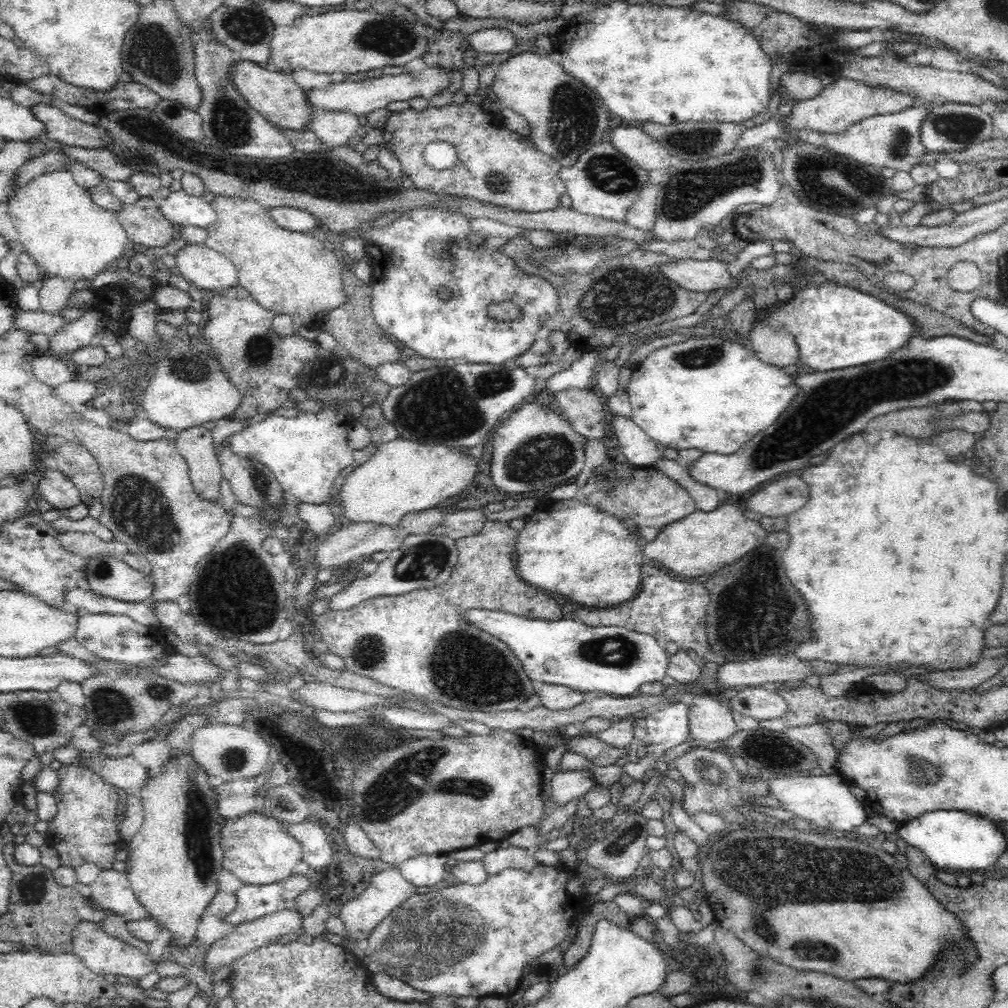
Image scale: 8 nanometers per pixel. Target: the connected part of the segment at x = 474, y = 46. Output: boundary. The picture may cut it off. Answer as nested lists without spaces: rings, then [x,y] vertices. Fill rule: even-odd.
[[[486,28],[465,36],[468,47],[476,52],[503,53],[516,44],[508,29]]]

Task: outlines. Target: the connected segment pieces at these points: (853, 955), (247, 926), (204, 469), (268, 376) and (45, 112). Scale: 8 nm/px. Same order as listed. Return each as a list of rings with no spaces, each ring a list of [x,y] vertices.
[[[772,825],[756,826],[753,830],[731,827],[722,832],[717,841],[706,846],[704,858],[699,864],[702,874],[702,890],[705,892],[704,899],[713,912],[714,920],[718,921],[718,926],[734,933],[738,940],[741,940],[758,956],[770,957],[787,967],[801,971],[823,972],[842,980],[888,978],[888,980],[904,984],[904,982],[918,980],[946,950],[953,950],[954,947],[959,949],[959,972],[968,970],[976,962],[977,951],[973,947],[973,941],[969,940],[965,925],[960,924],[960,920],[954,914],[948,914],[946,908],[932,898],[928,889],[906,869],[905,862],[893,857],[882,848],[876,849],[875,846],[867,845],[860,840],[830,838],[813,832]]]
[[[283,910],[264,916],[258,920],[252,920],[249,923],[242,923],[234,926],[232,931],[218,939],[210,945],[203,960],[203,968],[214,974],[222,967],[229,967],[242,955],[250,951],[262,948],[270,943],[278,942],[280,937],[286,936],[291,932],[298,932],[301,928],[302,915],[297,910]]]
[[[201,424],[178,431],[175,445],[189,464],[192,484],[201,498],[210,500],[221,498],[218,488],[223,472],[214,450],[212,431],[202,427]]]
[[[232,286],[224,293],[216,293],[208,298],[208,319],[204,324],[203,331],[199,334],[209,346],[209,353],[214,358],[220,359],[221,368],[228,374],[229,380],[240,389],[242,400],[232,418],[248,421],[249,418],[258,414],[272,415],[274,410],[284,407],[286,400],[294,388],[299,388],[299,376],[306,361],[318,358],[323,349],[317,341],[308,341],[300,336],[281,336],[272,327],[272,321],[276,314],[266,310],[257,300],[242,286]]]
[[[50,104],[35,105],[32,112],[45,124],[45,136],[52,141],[86,149],[104,149],[111,142],[108,134],[96,125],[74,120]]]

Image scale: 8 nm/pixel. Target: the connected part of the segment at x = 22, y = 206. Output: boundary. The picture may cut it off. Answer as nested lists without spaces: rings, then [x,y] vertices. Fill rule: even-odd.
[[[54,171],[35,177],[19,188],[8,203],[8,212],[19,234],[20,242],[42,271],[43,277],[58,277],[68,281],[90,280],[123,255],[129,243],[126,229],[111,211],[97,206],[90,198],[89,189],[76,181],[70,171]]]

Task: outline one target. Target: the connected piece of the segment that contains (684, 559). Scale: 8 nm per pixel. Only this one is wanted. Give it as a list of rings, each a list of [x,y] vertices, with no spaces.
[[[721,506],[712,512],[697,510],[680,520],[666,524],[656,538],[649,543],[641,543],[645,559],[667,568],[673,575],[704,576],[716,572],[718,568],[732,564],[764,543],[767,532],[756,520],[746,520],[738,506]]]

